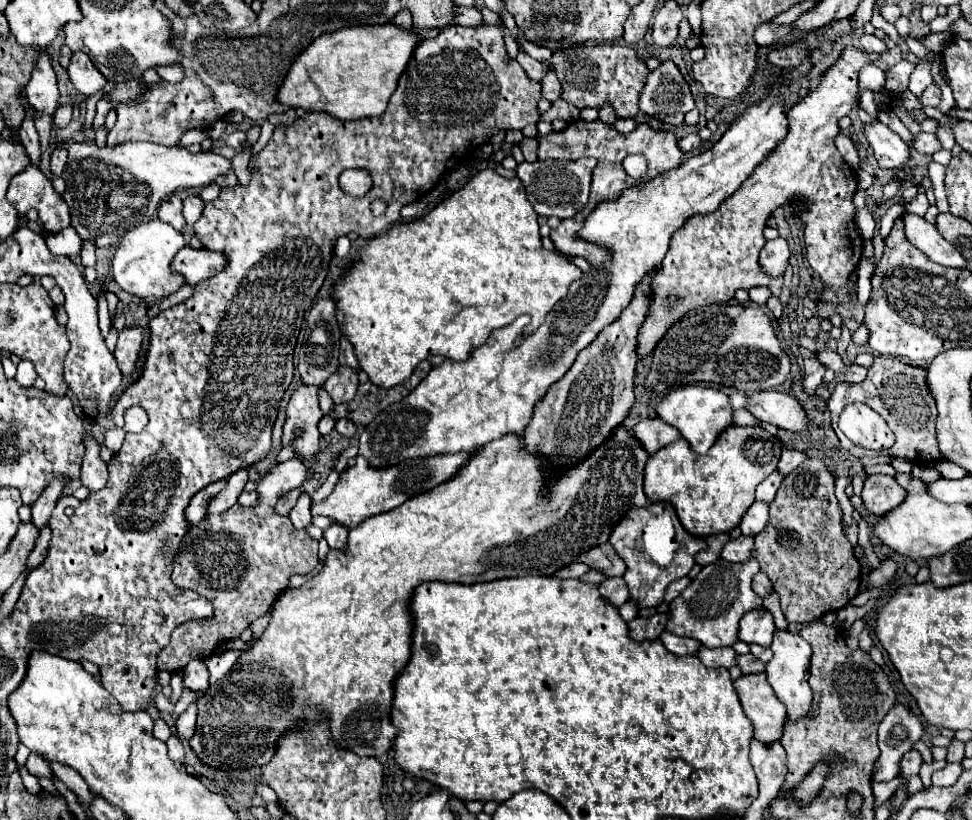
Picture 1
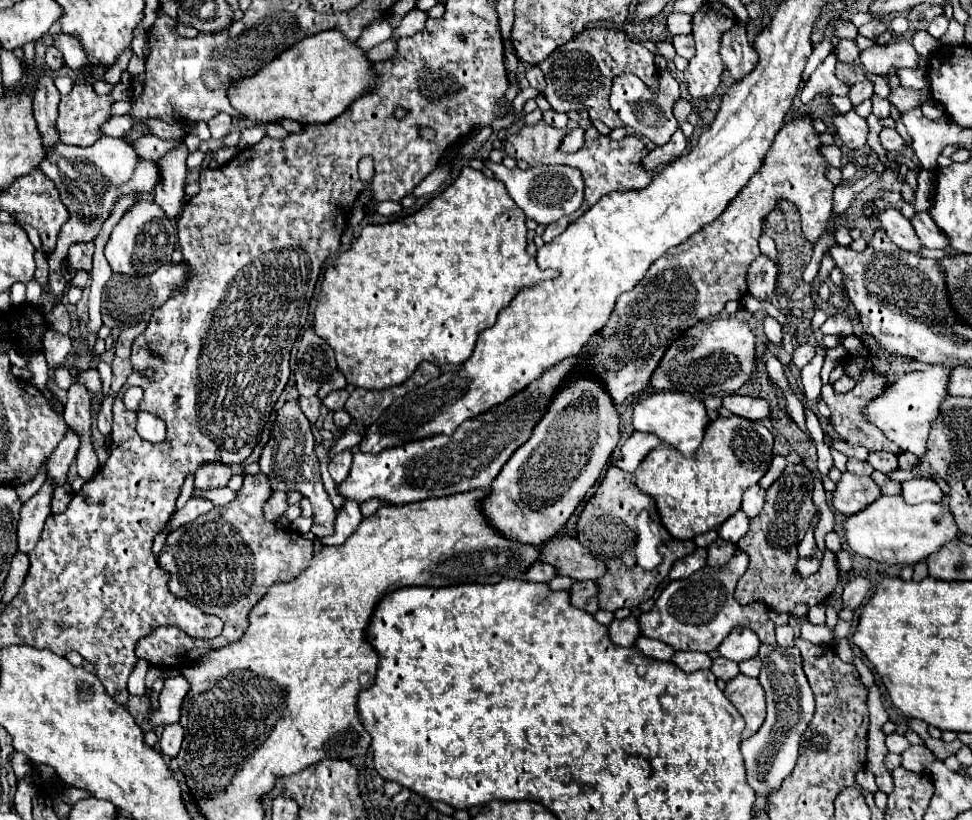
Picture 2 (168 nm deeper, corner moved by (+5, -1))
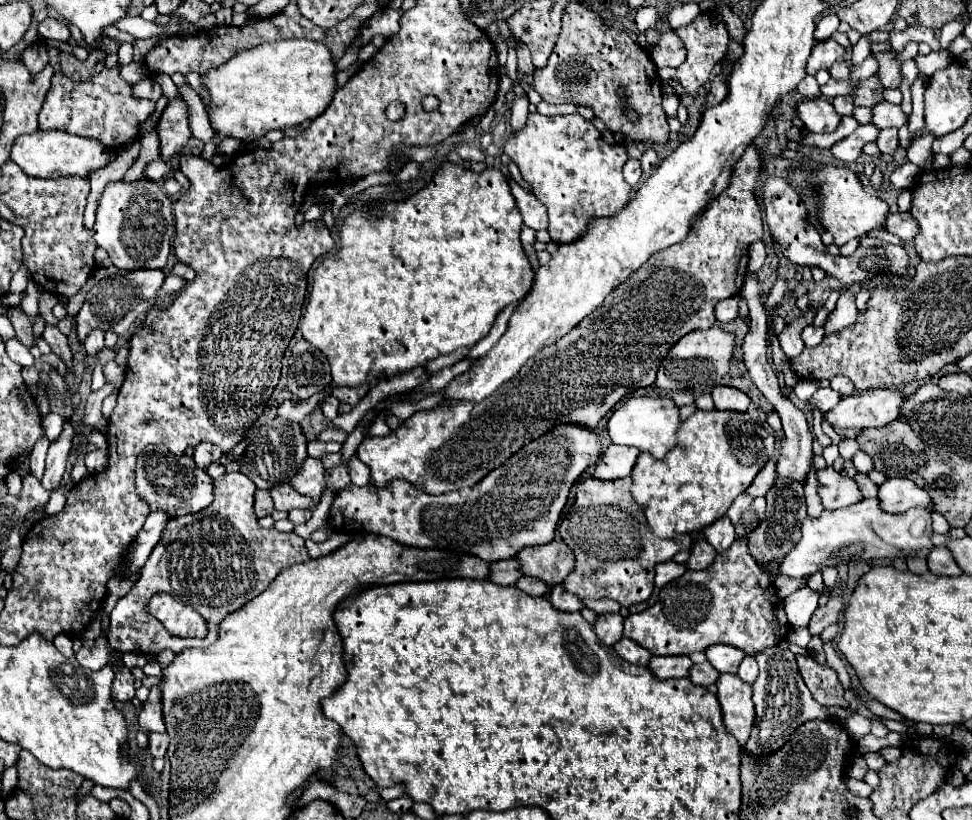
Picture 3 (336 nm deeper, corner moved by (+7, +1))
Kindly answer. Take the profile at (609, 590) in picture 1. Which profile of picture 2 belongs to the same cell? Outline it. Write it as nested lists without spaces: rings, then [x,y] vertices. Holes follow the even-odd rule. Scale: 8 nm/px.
[[[579,581],[571,589],[571,603],[579,609],[585,609],[587,613],[595,613],[599,609],[597,593],[599,589],[595,581]]]

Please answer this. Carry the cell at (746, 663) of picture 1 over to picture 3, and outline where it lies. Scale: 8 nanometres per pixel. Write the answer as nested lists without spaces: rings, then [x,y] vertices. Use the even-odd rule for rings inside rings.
[[[701,663],[701,665],[693,665],[691,669],[689,669],[689,675],[687,675],[687,679],[691,679],[691,683],[695,683],[695,685],[701,685],[701,687],[709,687],[709,685],[713,685],[715,681],[717,681],[717,677],[719,677],[719,673],[711,667],[711,663]]]

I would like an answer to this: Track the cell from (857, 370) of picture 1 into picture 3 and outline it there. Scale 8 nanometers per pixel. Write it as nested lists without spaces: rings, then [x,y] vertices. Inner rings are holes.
[[[841,375],[831,379],[831,387],[833,387],[833,391],[837,391],[837,393],[841,393],[841,395],[853,395],[853,393],[855,393],[855,387],[853,387],[851,379],[841,377]]]

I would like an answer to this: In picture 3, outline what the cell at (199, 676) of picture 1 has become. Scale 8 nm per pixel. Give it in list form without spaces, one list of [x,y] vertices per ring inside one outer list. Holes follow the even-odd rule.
[[[153,687],[149,691],[147,701],[141,707],[139,713],[139,725],[145,733],[151,731],[165,731],[165,723],[163,723],[163,711],[161,711],[161,695],[159,695],[159,687]]]

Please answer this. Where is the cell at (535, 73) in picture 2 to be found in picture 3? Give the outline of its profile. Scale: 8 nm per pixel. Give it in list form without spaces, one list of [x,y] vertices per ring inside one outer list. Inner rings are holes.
[[[515,39],[515,41],[517,41],[517,45],[519,45],[519,47],[515,47],[519,71],[521,71],[521,73],[533,73],[535,67],[533,67],[533,63],[531,63],[531,53],[529,53],[529,49],[527,49],[519,39]]]

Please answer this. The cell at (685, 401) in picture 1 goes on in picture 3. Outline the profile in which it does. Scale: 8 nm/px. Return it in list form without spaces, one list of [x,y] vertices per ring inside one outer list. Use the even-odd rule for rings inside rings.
[[[629,397],[607,421],[607,435],[613,445],[635,447],[643,453],[651,453],[655,459],[663,459],[677,443],[679,411],[669,397]]]

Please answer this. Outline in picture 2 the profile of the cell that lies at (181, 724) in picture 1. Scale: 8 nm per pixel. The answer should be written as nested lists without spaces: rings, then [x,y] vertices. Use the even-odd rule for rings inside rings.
[[[179,723],[165,725],[161,735],[159,735],[159,749],[161,749],[161,753],[167,755],[167,757],[177,757],[183,737],[185,737],[185,731],[181,729]]]

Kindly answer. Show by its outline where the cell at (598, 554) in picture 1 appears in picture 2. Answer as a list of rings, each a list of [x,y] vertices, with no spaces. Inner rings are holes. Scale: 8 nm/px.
[[[557,537],[555,541],[547,543],[541,551],[541,561],[547,561],[549,565],[557,567],[559,575],[569,575],[573,579],[593,579],[607,573],[605,563],[597,561],[585,545],[571,537]]]

